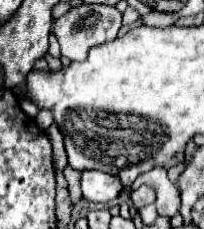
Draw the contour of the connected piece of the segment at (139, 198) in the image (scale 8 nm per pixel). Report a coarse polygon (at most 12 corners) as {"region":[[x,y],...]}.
{"region":[[150,186],[130,192],[134,208],[152,204],[156,194]]}

